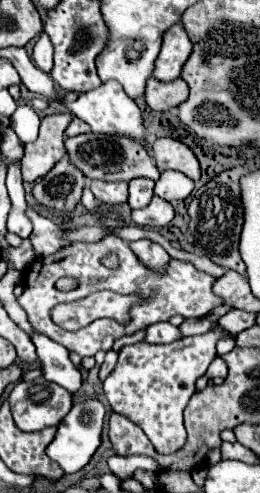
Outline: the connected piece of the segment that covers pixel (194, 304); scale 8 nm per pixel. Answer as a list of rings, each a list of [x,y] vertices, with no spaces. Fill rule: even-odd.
[[[106,236],[94,244],[86,244],[86,242],[76,242],[70,244],[66,248],[62,248],[60,252],[46,256],[46,258],[38,258],[30,264],[30,268],[26,270],[26,282],[24,282],[24,292],[18,298],[18,304],[26,310],[30,324],[46,334],[48,338],[52,338],[54,342],[66,346],[70,352],[78,352],[82,358],[84,356],[94,356],[98,350],[108,352],[114,344],[116,338],[124,336],[124,334],[134,334],[138,330],[148,328],[150,324],[168,320],[172,316],[182,316],[182,318],[204,318],[208,316],[216,306],[222,304],[222,298],[218,298],[212,292],[212,284],[216,282],[214,276],[194,268],[192,262],[186,260],[170,260],[166,266],[166,272],[158,274],[150,268],[146,268],[138,256],[130,250],[130,246],[118,238],[118,236]],[[106,252],[116,252],[118,260],[120,260],[120,268],[118,270],[110,270],[106,268],[100,258]],[[62,276],[70,276],[70,278],[78,278],[80,286],[72,292],[58,292],[56,290],[56,280]],[[98,290],[112,290],[112,292],[128,295],[136,294],[140,296],[140,302],[132,306],[132,314],[130,314],[130,322],[128,324],[118,324],[116,320],[94,320],[92,324],[88,324],[88,328],[76,330],[76,332],[68,332],[60,326],[56,326],[50,318],[50,310],[52,306],[60,304],[60,302],[72,302],[72,300],[80,300],[92,292]]]

